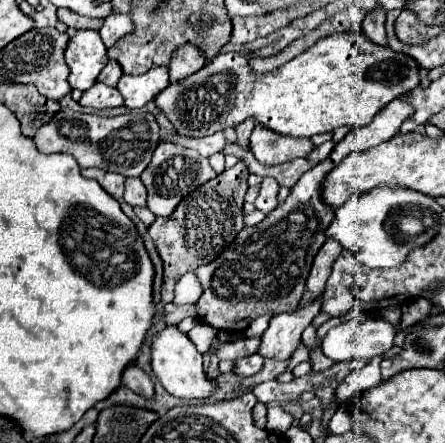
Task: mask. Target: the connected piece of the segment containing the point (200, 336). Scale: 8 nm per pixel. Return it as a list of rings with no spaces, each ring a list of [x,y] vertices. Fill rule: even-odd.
[[[198,321],[196,327],[194,327],[192,331],[188,331],[188,337],[192,339],[192,343],[196,345],[196,349],[198,349],[200,353],[206,353],[208,347],[212,345],[214,337],[216,337],[216,329],[214,329],[212,325],[204,323],[204,321]]]

